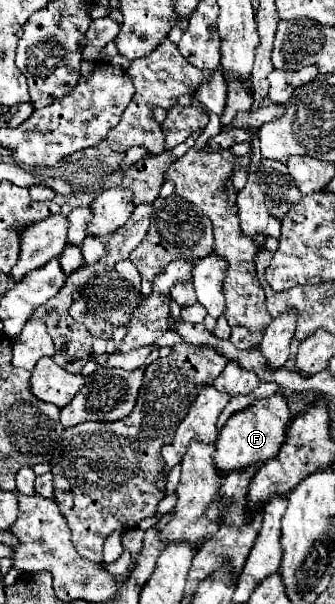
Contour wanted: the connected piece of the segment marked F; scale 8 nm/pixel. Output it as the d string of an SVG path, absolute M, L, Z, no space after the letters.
M276 393L268 399L260 399L254 405L250 405L244 411L234 413L226 425L220 429L218 439L216 439L216 451L214 451L214 467L220 473L230 473L230 471L242 471L252 465L262 465L268 459L274 459L278 455L278 449L282 447L282 441L286 437L286 429L290 423L290 411L288 411L288 401Z

